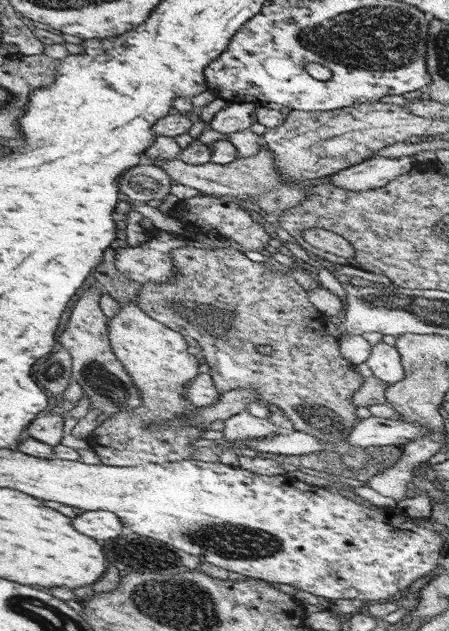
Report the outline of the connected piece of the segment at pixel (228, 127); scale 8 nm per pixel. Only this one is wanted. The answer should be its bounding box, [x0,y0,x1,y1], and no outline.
[208,103,259,135]

